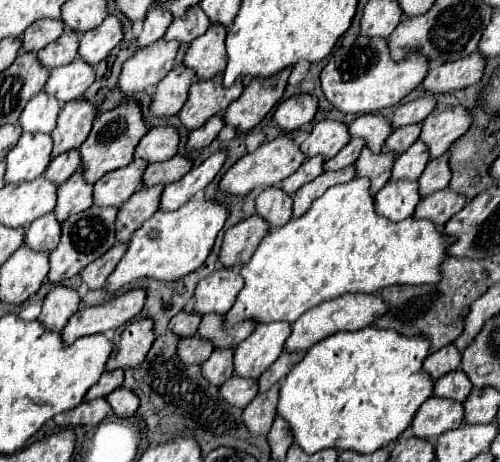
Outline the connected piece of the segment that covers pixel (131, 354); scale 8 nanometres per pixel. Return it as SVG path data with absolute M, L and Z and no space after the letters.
M138 319L130 323L124 329L120 341L116 343L114 353L108 359L108 369L124 369L140 365L156 339L152 327L154 327L152 319Z

